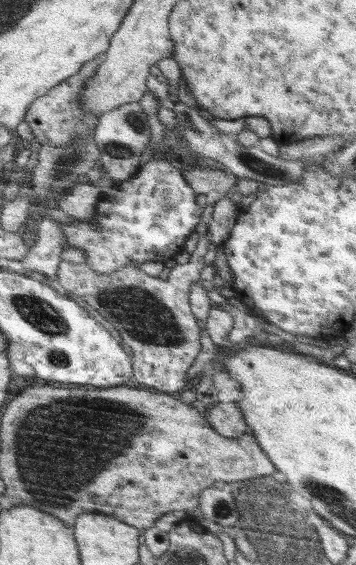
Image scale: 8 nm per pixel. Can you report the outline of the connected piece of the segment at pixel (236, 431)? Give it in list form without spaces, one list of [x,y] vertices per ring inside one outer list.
[[[239,402],[219,403],[210,407],[207,413],[215,430],[227,439],[241,438],[248,431],[248,424],[238,405]]]

